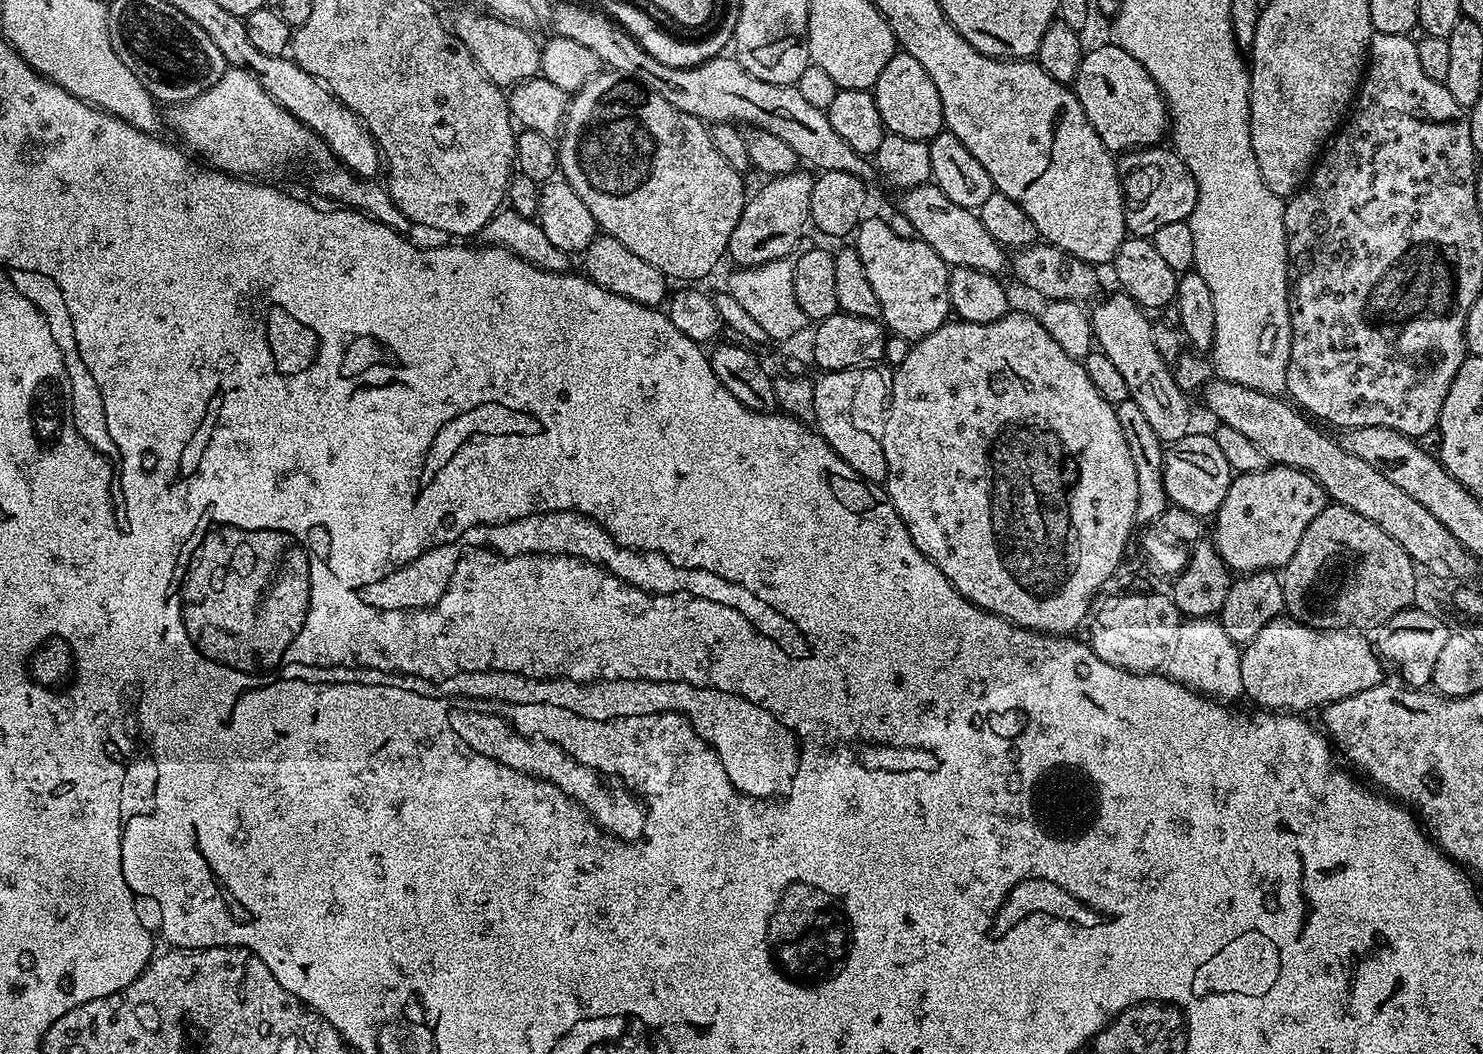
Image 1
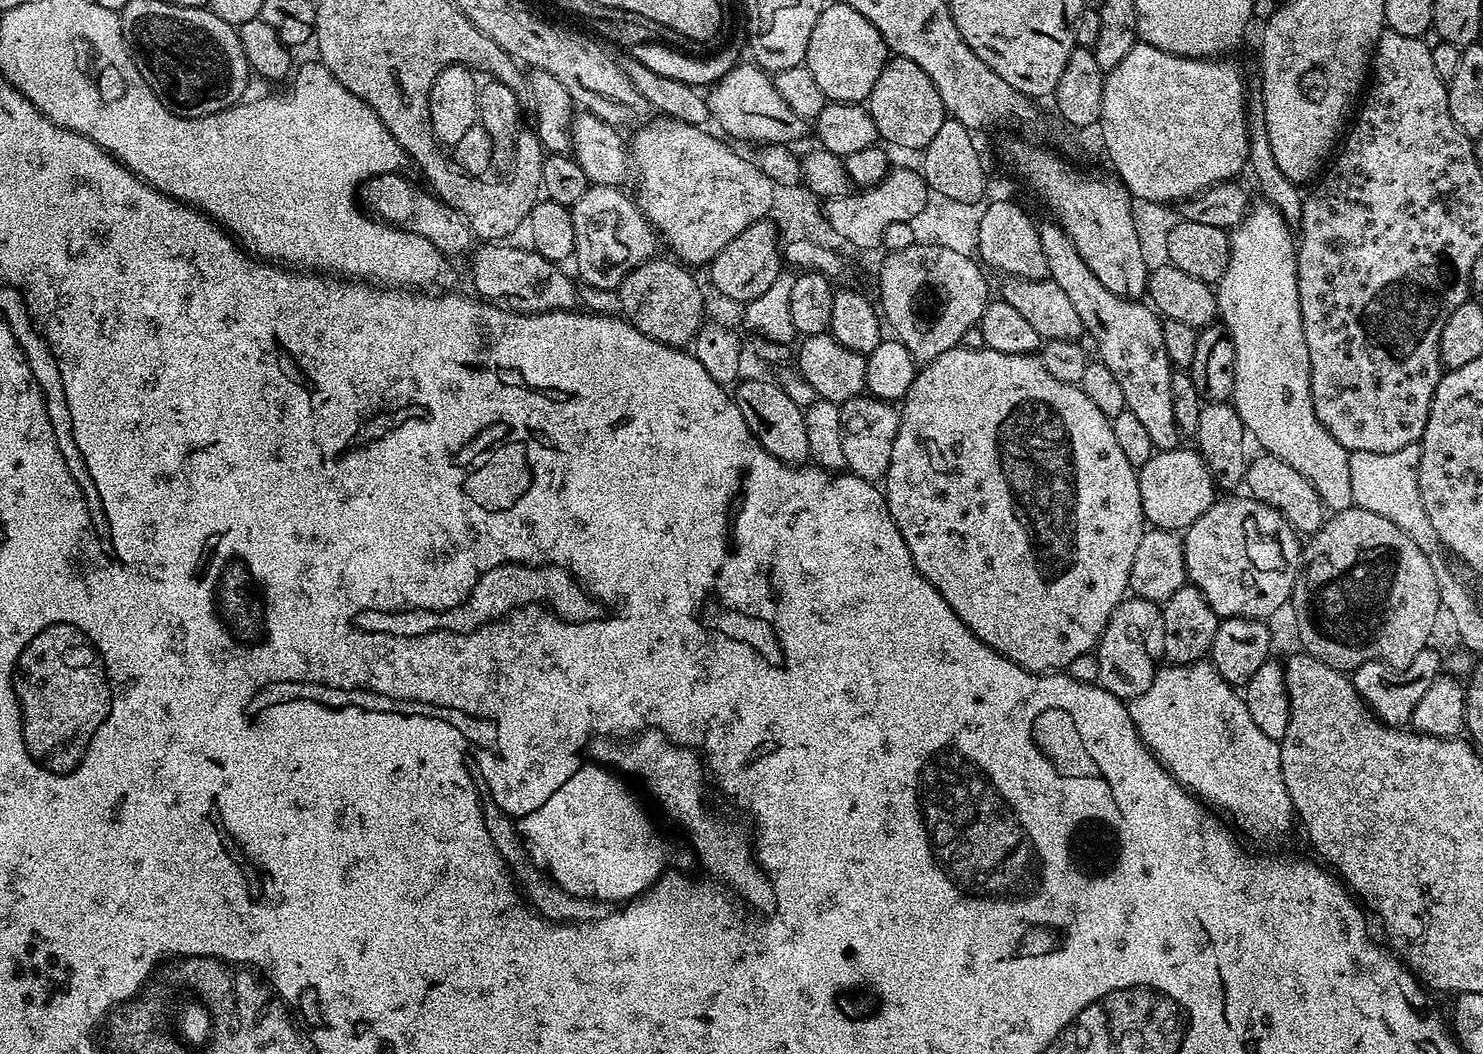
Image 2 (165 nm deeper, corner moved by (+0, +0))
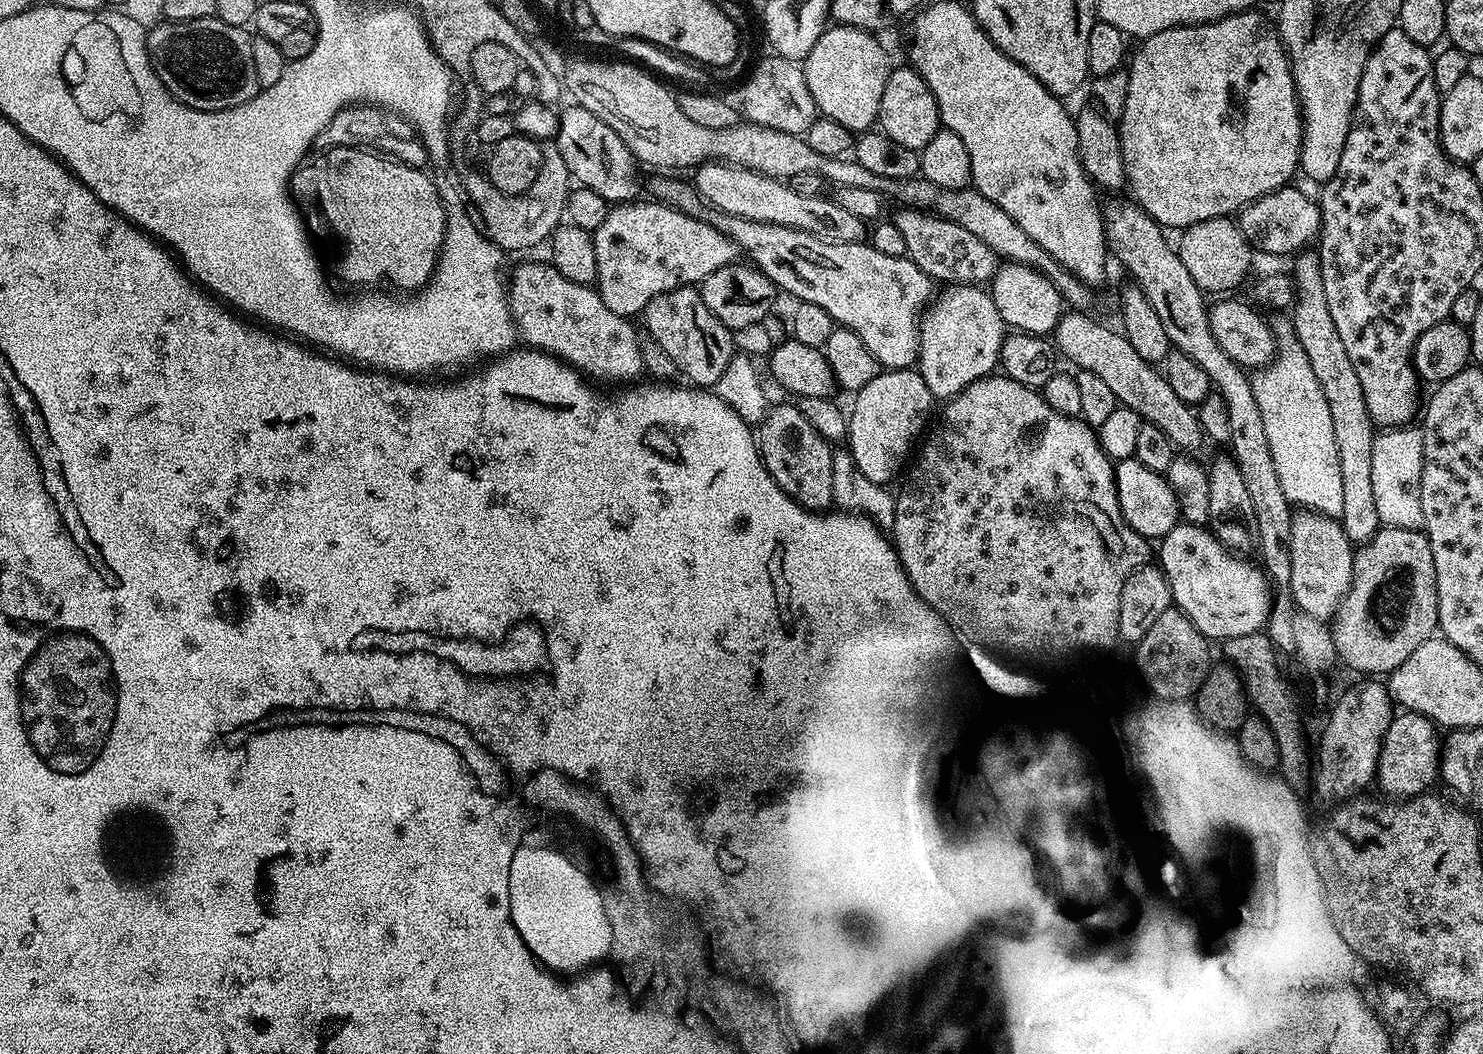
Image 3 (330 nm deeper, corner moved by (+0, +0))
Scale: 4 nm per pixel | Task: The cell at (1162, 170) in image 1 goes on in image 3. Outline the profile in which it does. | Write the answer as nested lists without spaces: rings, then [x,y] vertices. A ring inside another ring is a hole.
[[[1292,187],[1279,188],[1240,209],[1238,223],[1253,249],[1260,251],[1261,248],[1272,256],[1291,257],[1317,243],[1320,235],[1320,205],[1302,189]]]

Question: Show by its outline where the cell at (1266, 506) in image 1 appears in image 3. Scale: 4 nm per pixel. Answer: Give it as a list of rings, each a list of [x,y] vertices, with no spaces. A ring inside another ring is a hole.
[[[1187,522],[1176,524],[1174,530],[1170,530],[1170,534],[1159,541],[1158,547],[1158,566],[1168,579],[1173,605],[1184,612],[1209,641],[1223,642],[1230,638],[1242,638],[1246,634],[1261,631],[1267,625],[1268,616],[1272,612],[1274,588],[1259,563],[1251,564],[1248,558],[1231,551],[1207,527]]]

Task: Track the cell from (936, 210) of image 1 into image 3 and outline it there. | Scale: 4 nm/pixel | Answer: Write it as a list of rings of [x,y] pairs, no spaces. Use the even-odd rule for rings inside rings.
[[[1068,310],[1060,317],[1054,333],[1054,344],[1059,355],[1073,360],[1077,369],[1098,374],[1110,390],[1114,390],[1117,401],[1123,407],[1134,410],[1141,421],[1158,426],[1166,438],[1170,438],[1173,449],[1192,454],[1200,443],[1205,443],[1204,431],[1200,429],[1199,415],[1170,386],[1163,371],[1148,364],[1134,346],[1124,337],[1123,331],[1107,328],[1100,320],[1088,316],[1084,310]]]

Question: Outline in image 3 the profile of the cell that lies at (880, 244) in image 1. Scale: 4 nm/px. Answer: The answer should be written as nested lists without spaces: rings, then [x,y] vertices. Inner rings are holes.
[[[950,284],[941,289],[920,317],[918,371],[933,397],[951,398],[970,386],[970,382],[981,380],[983,376],[993,375],[997,371],[1006,325],[1002,314],[998,314],[998,306],[994,306],[991,291],[974,284]]]

